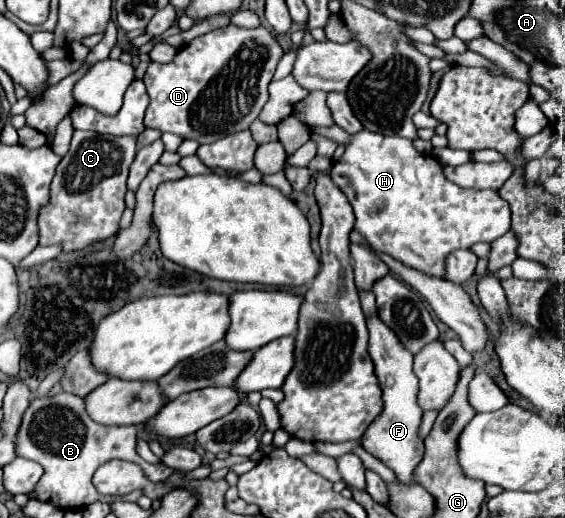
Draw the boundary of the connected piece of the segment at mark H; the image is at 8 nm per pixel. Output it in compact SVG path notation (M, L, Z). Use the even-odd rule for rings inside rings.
M339 126L331 128L309 128L315 134L327 136L337 144L347 144L345 154L341 160L333 164L333 182L341 188L347 196L349 204L355 210L355 228L371 242L373 248L379 252L387 252L389 256L417 268L421 272L429 272L437 278L445 276L445 256L459 248L469 248L475 242L481 242L483 236L491 236L491 240L503 236L509 230L509 204L495 192L495 190L473 190L461 188L449 182L443 172L441 164L431 158L423 156L413 148L413 142L401 136L381 136L377 132L361 130L359 134L349 136Z

